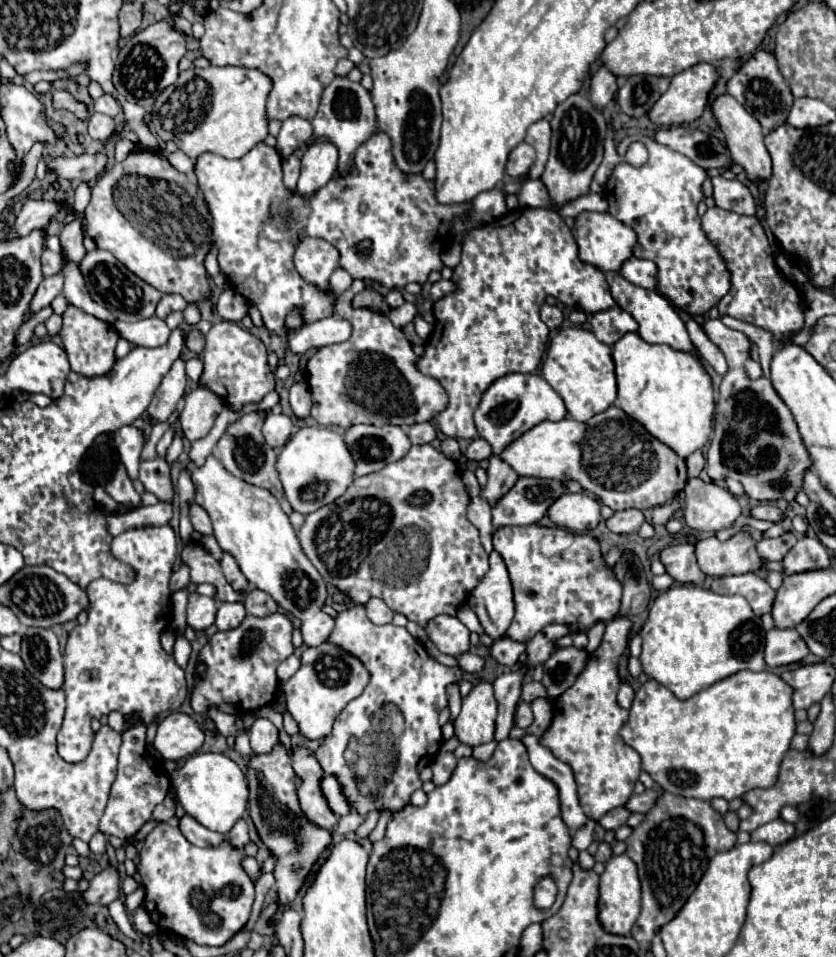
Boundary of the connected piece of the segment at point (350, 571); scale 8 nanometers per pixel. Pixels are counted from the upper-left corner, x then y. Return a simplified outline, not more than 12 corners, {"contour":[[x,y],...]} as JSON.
{"contour":[[430,443],[298,539],[326,583],[424,627],[488,571]]}

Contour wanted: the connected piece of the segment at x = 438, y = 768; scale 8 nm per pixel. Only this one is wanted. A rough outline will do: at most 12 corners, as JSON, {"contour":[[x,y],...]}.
{"contour":[[440,751],[430,765],[434,785],[444,785],[456,769],[454,753]]}

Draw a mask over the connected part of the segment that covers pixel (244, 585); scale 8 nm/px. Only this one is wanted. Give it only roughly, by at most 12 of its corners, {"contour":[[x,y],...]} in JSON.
{"contour":[[222,553],[220,565],[234,589],[248,591],[248,579],[242,575],[236,559]]}

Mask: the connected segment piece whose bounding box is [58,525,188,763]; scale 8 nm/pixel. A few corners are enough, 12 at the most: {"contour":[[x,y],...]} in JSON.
{"contour":[[172,527],[128,529],[110,551],[128,585],[86,587],[64,649],[58,753],[82,761],[92,719],[178,711]]}

